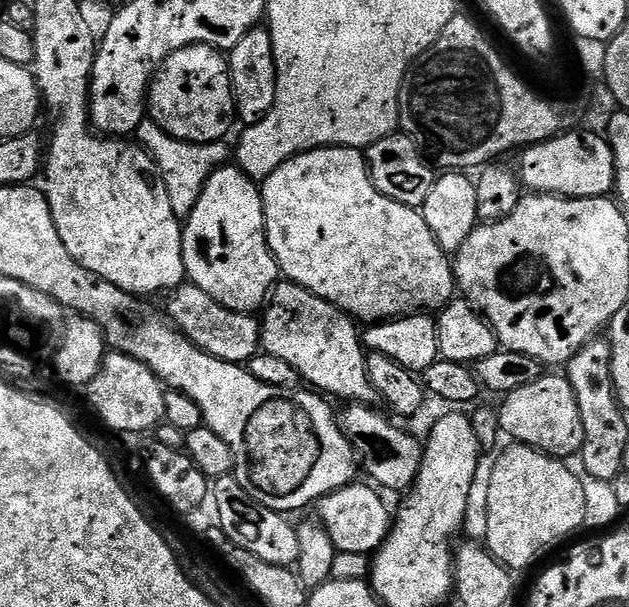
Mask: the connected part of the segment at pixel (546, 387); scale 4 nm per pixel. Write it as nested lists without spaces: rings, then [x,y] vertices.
[[[545,374],[537,382],[529,382],[529,386],[506,393],[502,400],[503,404],[500,403],[498,409],[499,426],[504,437],[512,436],[510,439],[514,443],[536,448],[546,456],[568,458],[578,457],[582,453],[581,410],[577,410],[577,398],[566,375]]]

